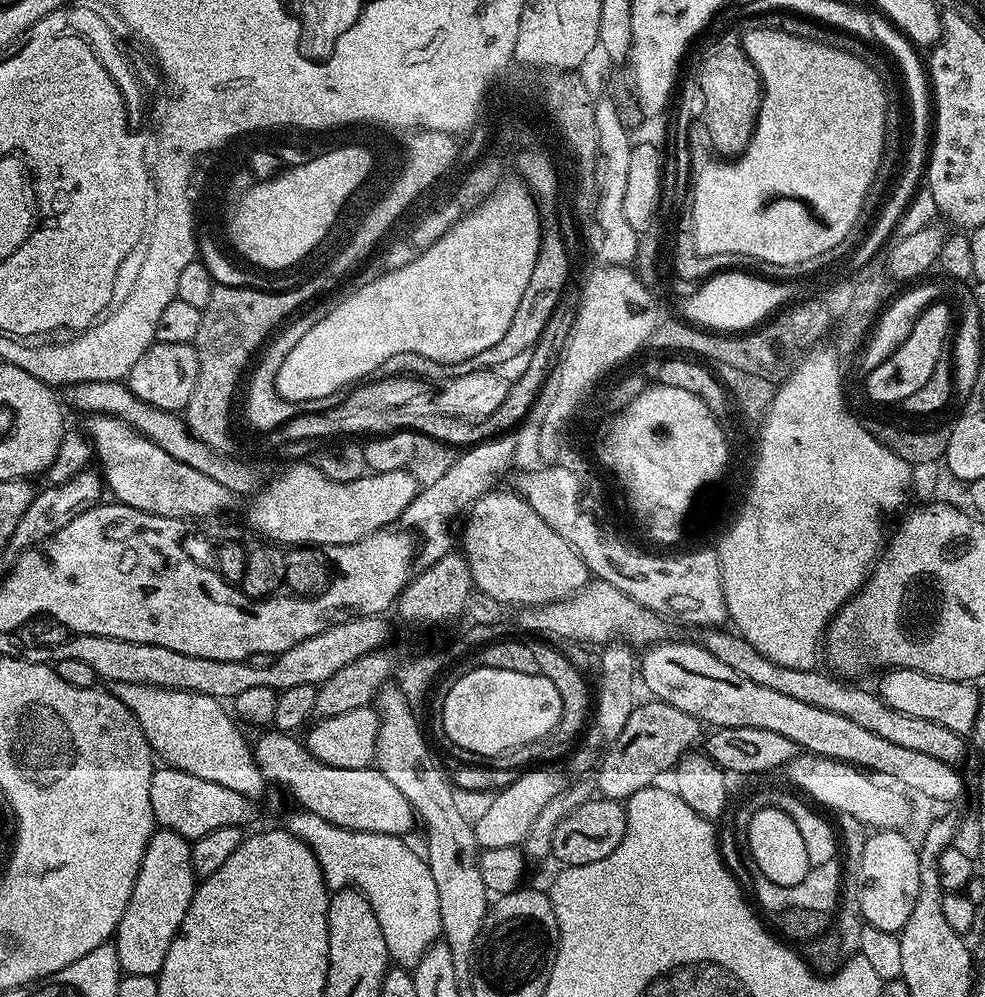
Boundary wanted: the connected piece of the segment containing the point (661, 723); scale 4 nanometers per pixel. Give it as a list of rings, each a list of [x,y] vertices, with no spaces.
[[[655,698],[649,701],[649,704],[640,702],[635,705],[626,719],[625,728],[607,745],[608,752],[606,748],[598,761],[594,784],[605,800],[624,802],[628,797],[638,794],[638,790],[653,787],[659,781],[656,779],[663,772],[671,773],[680,757],[695,745],[692,743],[701,739],[700,721],[686,714],[686,710],[678,710],[678,706],[663,704]]]

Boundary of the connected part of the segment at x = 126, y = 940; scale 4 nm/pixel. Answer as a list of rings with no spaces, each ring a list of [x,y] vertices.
[[[169,828],[153,832],[144,851],[130,902],[114,933],[121,973],[159,977],[162,962],[166,962],[166,950],[170,950],[170,942],[174,942],[186,918],[186,910],[190,910],[197,883],[198,877],[192,870],[191,843]]]

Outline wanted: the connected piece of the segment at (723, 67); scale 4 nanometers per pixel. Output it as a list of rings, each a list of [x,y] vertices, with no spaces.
[[[724,33],[708,47],[698,64],[696,83],[704,94],[703,122],[710,133],[713,151],[724,158],[734,158],[749,144],[760,112],[762,85],[752,60],[738,43],[738,36]]]

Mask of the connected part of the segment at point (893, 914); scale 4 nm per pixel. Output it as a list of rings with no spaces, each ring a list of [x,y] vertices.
[[[876,830],[867,837],[862,849],[861,870],[858,877],[860,883],[861,910],[865,925],[876,927],[878,930],[898,934],[906,926],[906,918],[914,911],[914,902],[918,902],[918,866],[920,854],[915,843],[904,837],[900,830]]]

